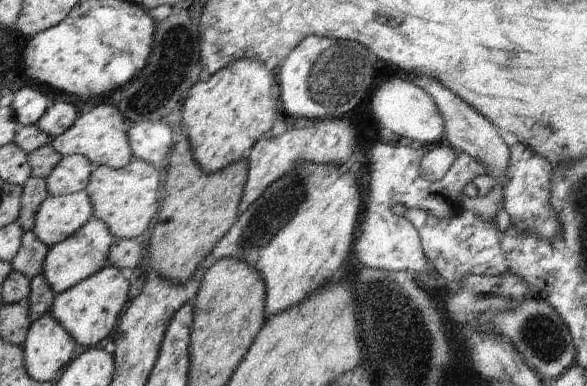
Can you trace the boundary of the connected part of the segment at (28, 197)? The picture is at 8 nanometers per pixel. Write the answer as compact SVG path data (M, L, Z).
M29 177L22 186L21 210L16 222L25 233L32 230L39 205L51 196L46 186L46 179L39 177Z

